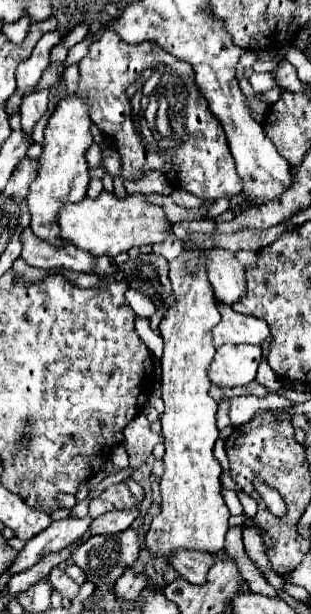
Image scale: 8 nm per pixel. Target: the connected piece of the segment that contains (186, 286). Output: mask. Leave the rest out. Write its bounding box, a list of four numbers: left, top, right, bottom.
[145,250,229,558]

